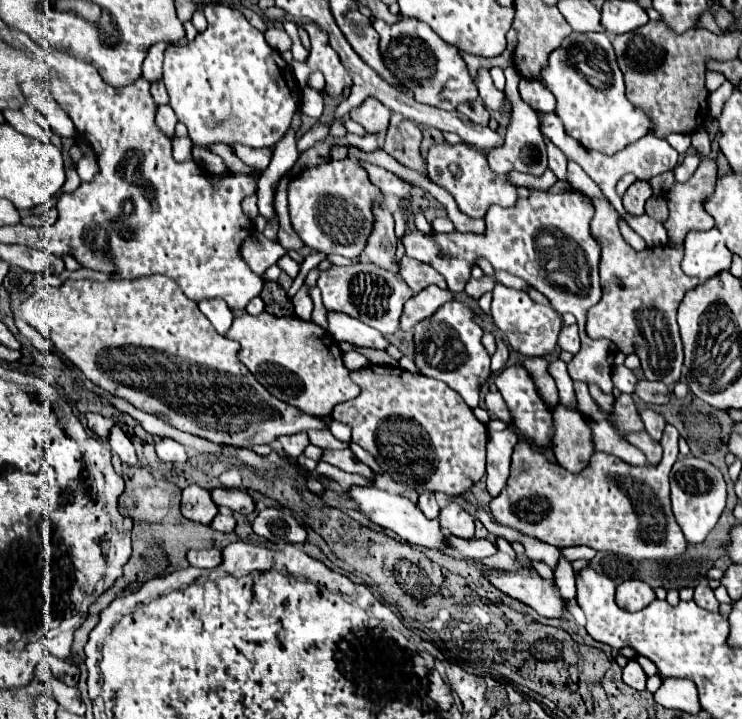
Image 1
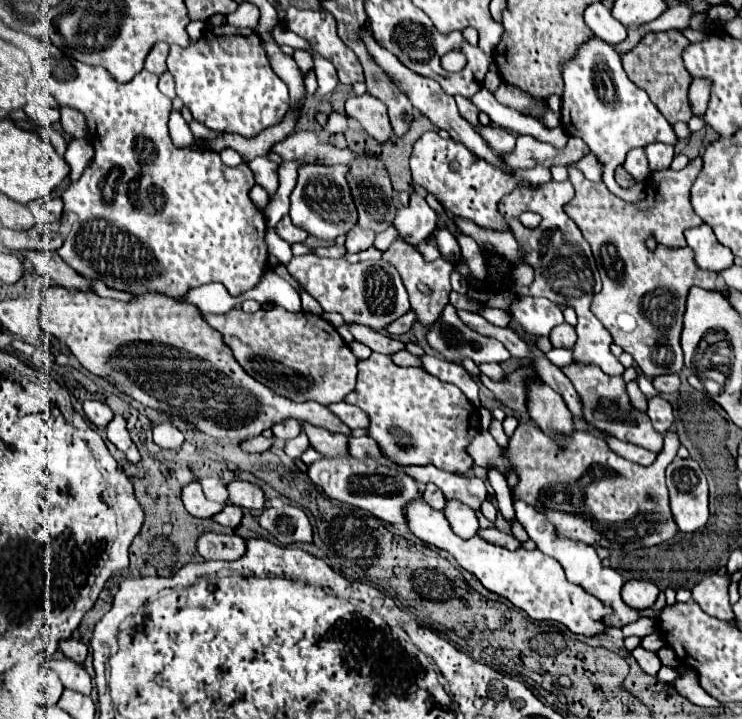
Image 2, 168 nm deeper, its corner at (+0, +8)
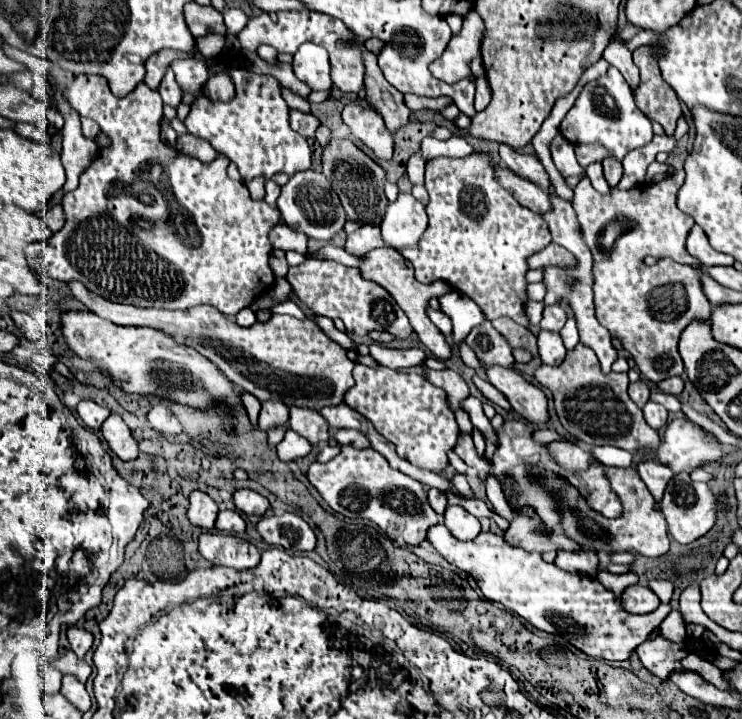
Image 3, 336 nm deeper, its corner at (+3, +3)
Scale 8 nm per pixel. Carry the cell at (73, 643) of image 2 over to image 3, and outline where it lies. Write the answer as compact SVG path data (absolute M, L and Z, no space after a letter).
M75 626L67 630L67 638L69 638L71 650L77 654L77 658L83 658L87 654L87 650L91 648L91 644L93 644L93 636L87 630L75 628Z

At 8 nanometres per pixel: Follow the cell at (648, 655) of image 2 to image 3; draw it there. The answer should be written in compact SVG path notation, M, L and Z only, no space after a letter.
M657 636L655 640L647 640L641 646L637 646L635 654L651 674L667 680L673 670L683 670L679 660L687 654L687 646L683 642L675 644Z

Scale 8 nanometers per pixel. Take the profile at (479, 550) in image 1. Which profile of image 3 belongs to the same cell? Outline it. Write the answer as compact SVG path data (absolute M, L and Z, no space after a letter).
M513 518L509 530L505 532L505 540L511 546L523 548L527 552L549 552L549 550L557 550L557 546L561 546L563 550L581 548L577 542L569 540L561 528L553 532L553 538L543 536L537 530L537 522L529 522L529 518Z

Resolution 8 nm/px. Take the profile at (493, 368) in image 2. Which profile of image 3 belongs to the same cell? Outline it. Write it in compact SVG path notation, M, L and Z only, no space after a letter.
M461 342L461 360L469 366L469 368L473 368L473 370L479 370L481 368L481 362L477 360L477 356L473 354L473 350L469 350L469 346L465 346L465 342Z

